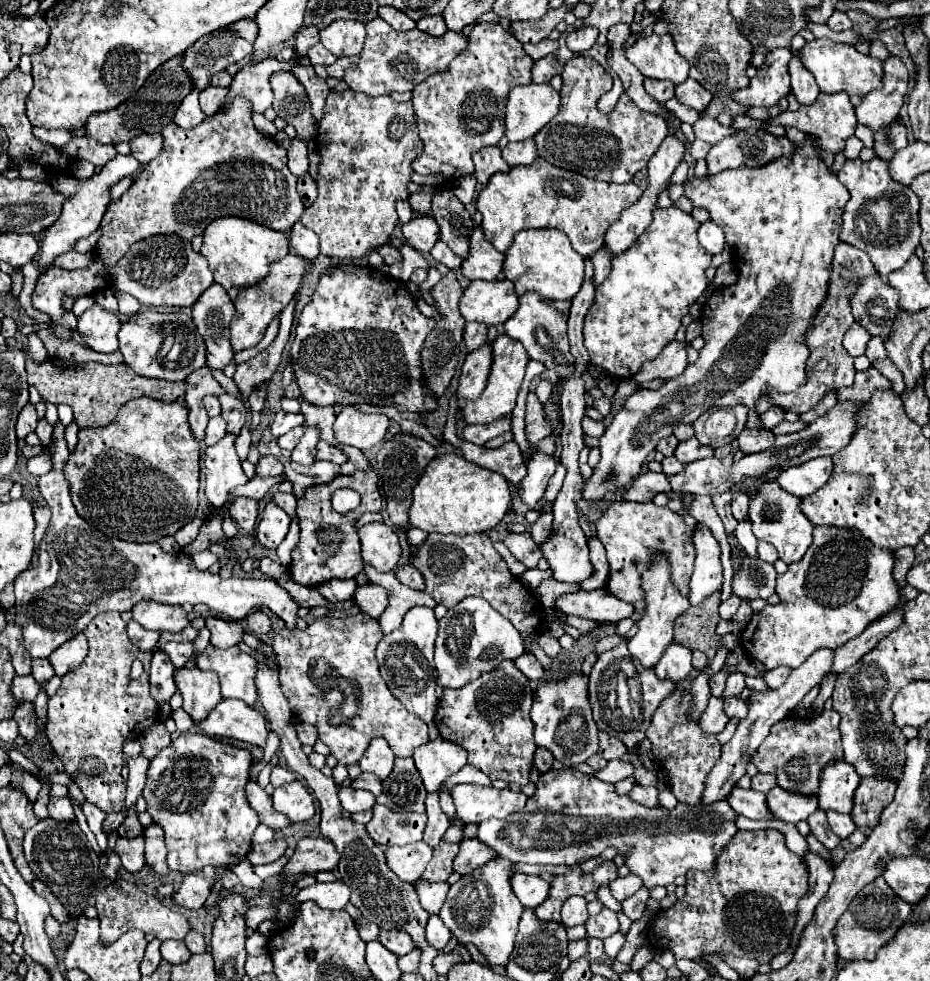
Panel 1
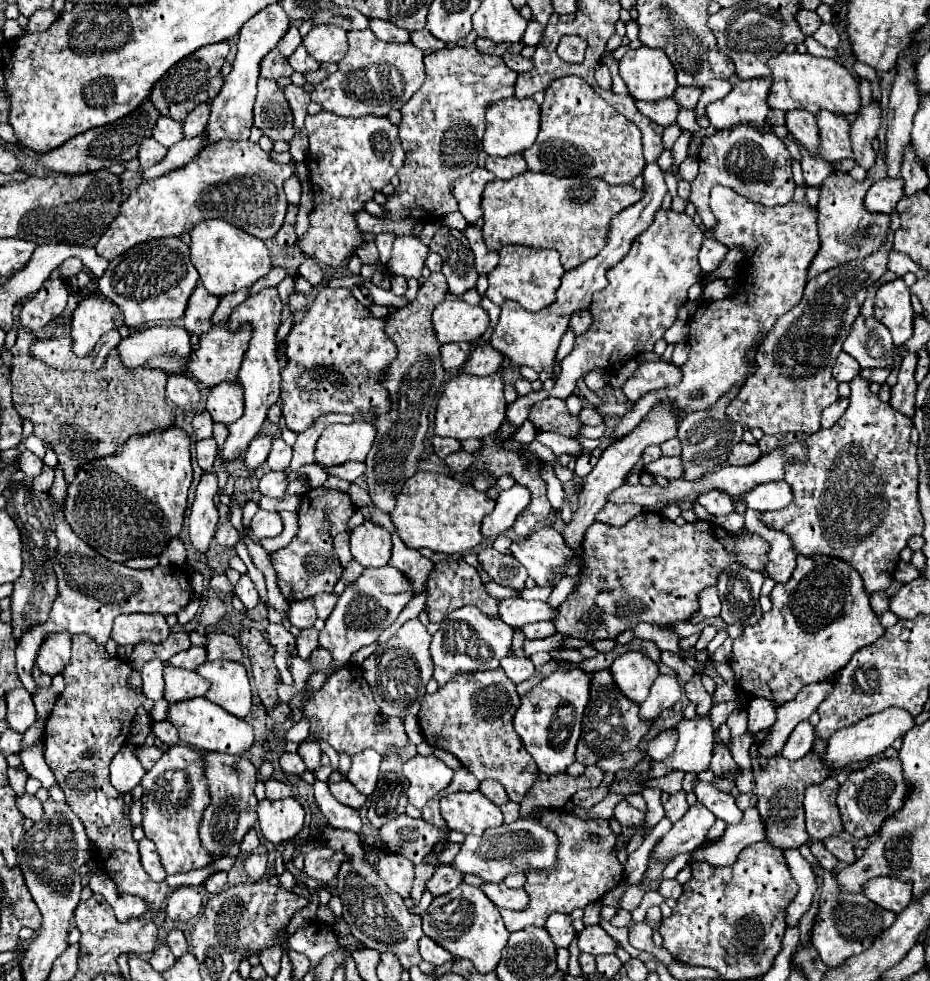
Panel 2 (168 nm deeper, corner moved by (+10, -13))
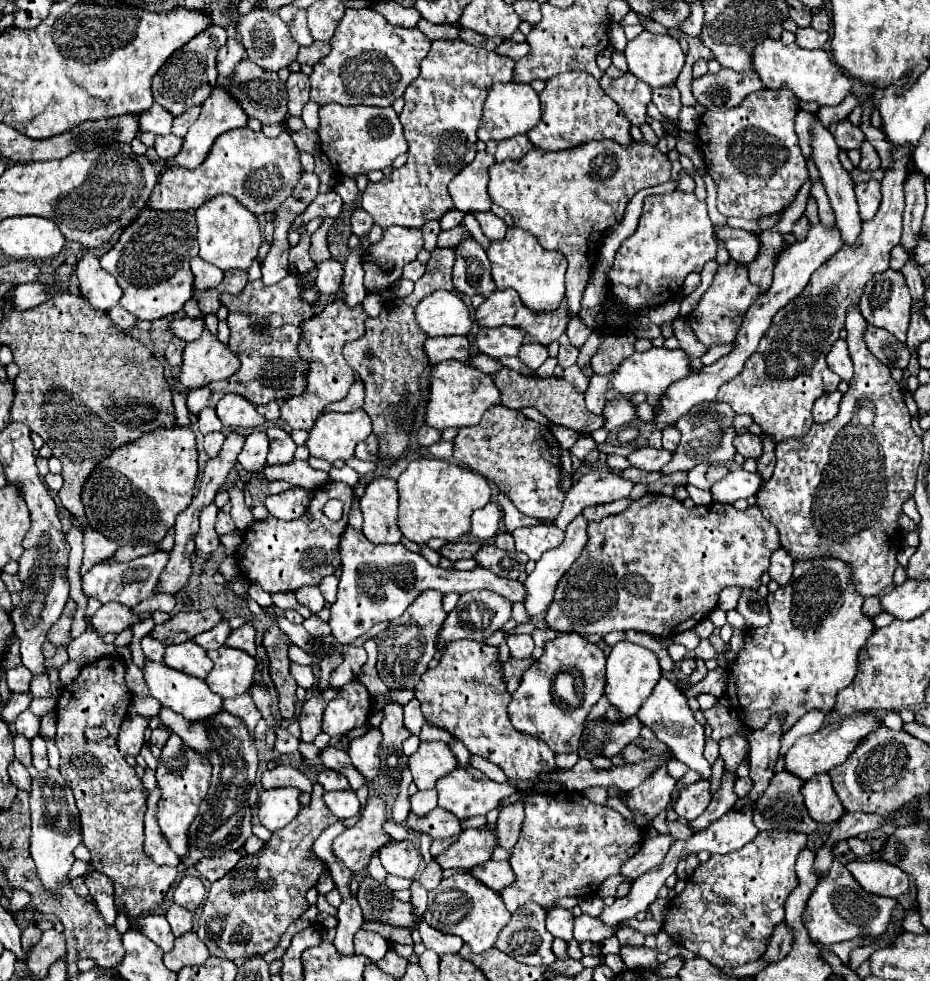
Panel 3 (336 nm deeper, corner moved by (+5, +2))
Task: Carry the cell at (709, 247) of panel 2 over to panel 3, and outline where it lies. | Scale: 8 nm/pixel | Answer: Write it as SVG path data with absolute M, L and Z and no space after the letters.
M720 227L716 229L716 237L726 243L726 249L734 261L752 263L760 253L760 239L756 233L734 227Z

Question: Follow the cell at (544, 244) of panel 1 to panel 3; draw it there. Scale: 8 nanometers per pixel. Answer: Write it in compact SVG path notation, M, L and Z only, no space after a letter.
M510 227L502 241L490 241L486 253L492 263L492 277L500 291L510 287L516 289L522 303L536 313L550 313L558 309L558 305L564 299L564 275L566 275L566 259L562 253L544 249L534 235L518 227Z

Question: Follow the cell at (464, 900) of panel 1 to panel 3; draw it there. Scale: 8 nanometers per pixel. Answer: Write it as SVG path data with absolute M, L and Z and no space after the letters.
M456 873L444 879L434 891L428 891L428 909L424 913L424 921L442 933L462 937L462 941L470 945L472 953L484 953L494 947L498 933L510 921L510 913L504 909L500 893L490 891L470 873Z

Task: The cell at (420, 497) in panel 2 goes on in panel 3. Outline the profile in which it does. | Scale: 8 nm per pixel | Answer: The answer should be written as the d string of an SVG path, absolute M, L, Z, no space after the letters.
M416 459L416 461L408 463L406 471L398 477L398 493L400 493L398 529L402 531L402 535L406 539L410 539L418 545L428 543L428 539L432 539L432 537L440 537L448 543L460 539L470 529L470 515L476 509L482 509L490 501L490 485L482 475L478 475L470 469L464 469L456 463L442 461L442 459Z

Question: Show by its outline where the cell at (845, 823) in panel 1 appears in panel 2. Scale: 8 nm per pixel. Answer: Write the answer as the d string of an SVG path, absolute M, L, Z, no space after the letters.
M833 836L833 838L825 838L823 840L825 848L835 856L839 858L841 862L845 864L851 864L855 860L855 852L853 852L853 844L845 838L839 838L839 836Z

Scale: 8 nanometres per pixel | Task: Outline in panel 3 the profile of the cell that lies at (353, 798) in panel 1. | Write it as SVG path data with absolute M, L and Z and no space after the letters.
M344 789L344 791L328 791L324 793L324 803L326 807L332 811L332 815L336 815L338 819L348 819L354 817L360 811L360 801L356 797L356 793L352 789Z

